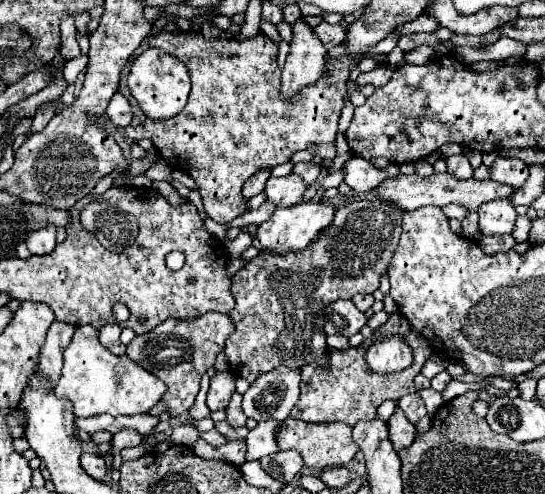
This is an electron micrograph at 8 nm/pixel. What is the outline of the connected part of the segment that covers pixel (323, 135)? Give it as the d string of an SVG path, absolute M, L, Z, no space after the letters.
M169 22L165 30L159 34L165 36L165 44L171 56L181 60L185 68L189 70L191 76L191 94L185 104L185 108L169 118L169 120L151 120L141 112L137 100L133 94L129 94L127 86L127 76L131 70L131 64L137 54L129 58L129 62L123 68L121 82L119 82L119 92L129 100L133 106L133 122L125 128L125 134L131 140L139 138L149 138L157 150L157 154L175 170L181 170L189 174L201 192L203 206L207 216L211 216L215 222L225 224L243 212L247 212L247 202L241 196L241 186L249 176L263 168L273 168L277 164L283 164L289 160L289 156L297 150L309 150L313 156L321 156L321 160L333 160L335 158L335 134L339 126L339 114L343 106L343 96L347 92L347 78L353 60L343 58L335 60L329 58L325 62L325 72L323 78L317 80L317 84L303 88L303 92L297 94L295 102L285 102L281 100L279 86L281 86L281 68L277 66L277 44L271 42L265 34L257 34L255 38L237 42L237 40L203 40L201 32L187 32L187 34L177 34L175 22Z

